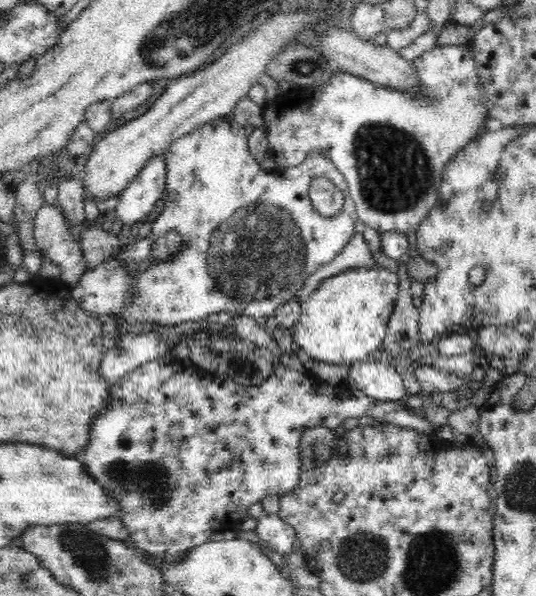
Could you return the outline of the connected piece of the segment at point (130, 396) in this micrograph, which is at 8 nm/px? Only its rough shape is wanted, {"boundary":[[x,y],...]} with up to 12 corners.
{"boundary":[[172,357],[110,387],[76,459],[161,570],[299,483],[302,433],[402,401]]}

